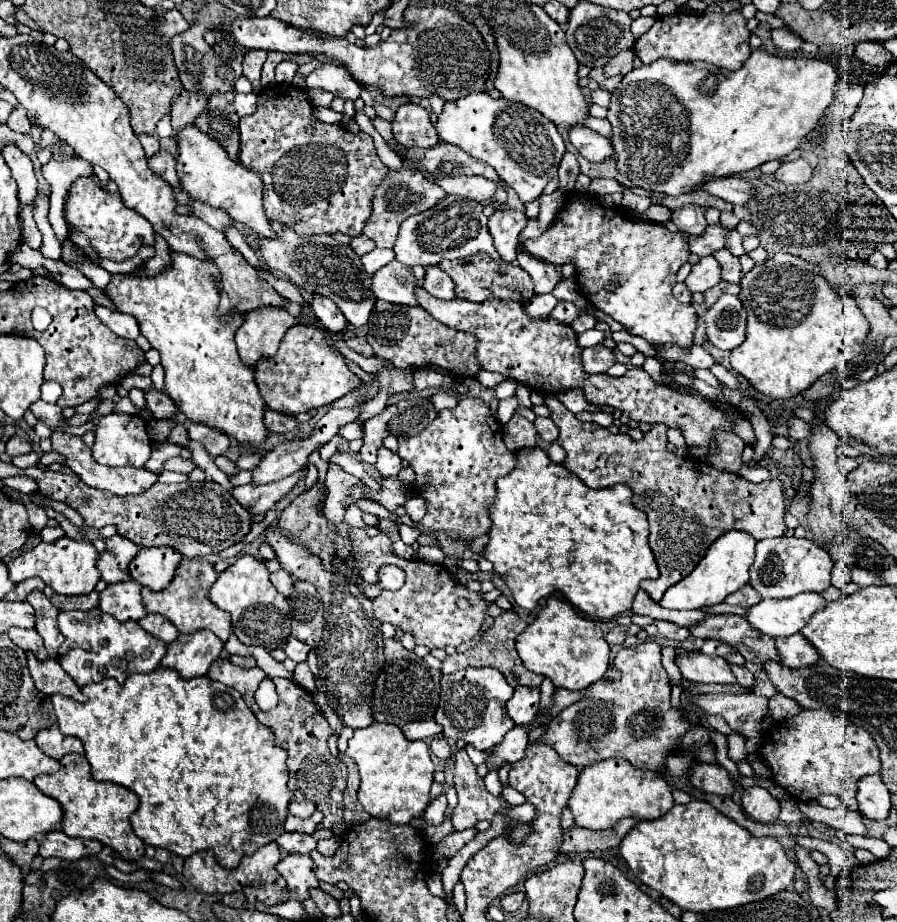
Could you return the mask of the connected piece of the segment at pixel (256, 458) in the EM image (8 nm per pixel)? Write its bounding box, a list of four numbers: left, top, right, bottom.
[237,453,263,469]

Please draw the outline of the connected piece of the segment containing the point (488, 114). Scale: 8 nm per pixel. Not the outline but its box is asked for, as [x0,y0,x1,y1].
[435,93,565,205]

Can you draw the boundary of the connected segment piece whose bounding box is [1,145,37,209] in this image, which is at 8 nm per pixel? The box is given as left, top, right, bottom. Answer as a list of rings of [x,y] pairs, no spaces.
[[[7,145],[1,153],[13,173],[13,179],[17,181],[17,187],[19,187],[17,199],[23,209],[25,205],[31,205],[37,195],[37,177],[35,177],[33,165],[31,165],[29,157],[23,151],[19,151],[15,145]]]

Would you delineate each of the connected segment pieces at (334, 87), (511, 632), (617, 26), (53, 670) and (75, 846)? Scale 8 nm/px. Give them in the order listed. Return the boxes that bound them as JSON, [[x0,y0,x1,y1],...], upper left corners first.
[[305,63,361,101],[441,611,545,687],[567,1,635,69],[27,653,85,701],[39,829,101,859]]

